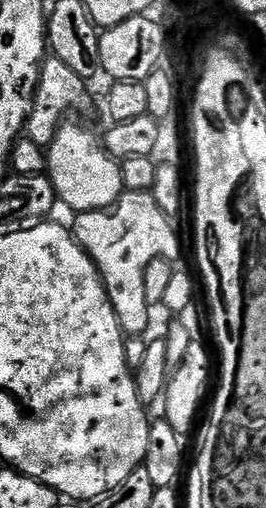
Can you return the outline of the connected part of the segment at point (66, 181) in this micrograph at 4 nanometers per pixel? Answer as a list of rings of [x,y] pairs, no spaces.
[[[63,125],[48,147],[46,170],[54,191],[58,193],[58,202],[66,205],[73,212],[83,210],[108,210],[124,193],[121,165],[106,151],[103,139],[98,138],[86,126]]]

